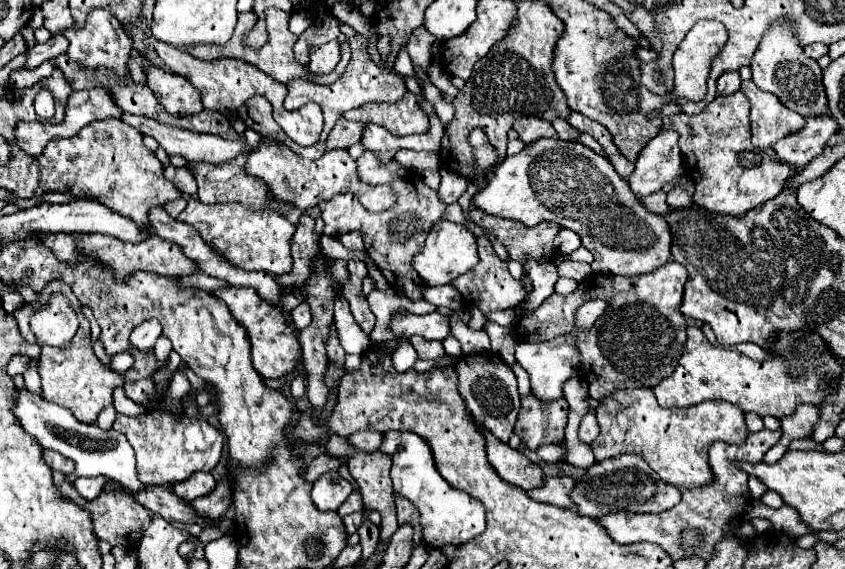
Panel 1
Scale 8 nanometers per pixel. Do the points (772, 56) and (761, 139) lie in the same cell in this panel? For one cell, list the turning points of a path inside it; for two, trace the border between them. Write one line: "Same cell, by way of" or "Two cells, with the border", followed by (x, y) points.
Two cells, with the border (752, 80), (757, 87), (760, 87), (764, 92), (775, 95), (787, 109), (799, 113), (806, 120)

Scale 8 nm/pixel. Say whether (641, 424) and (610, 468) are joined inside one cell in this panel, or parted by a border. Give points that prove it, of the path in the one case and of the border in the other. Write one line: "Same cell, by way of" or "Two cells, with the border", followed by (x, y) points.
Two cells, with the border (594, 462), (620, 457), (625, 453), (638, 453), (645, 458), (645, 461), (653, 468), (653, 471), (658, 473), (658, 476), (667, 483)

